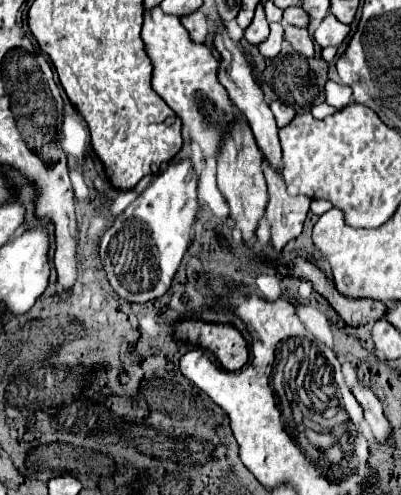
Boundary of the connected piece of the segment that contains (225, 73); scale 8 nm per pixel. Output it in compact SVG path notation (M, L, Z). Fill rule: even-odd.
M217 25L215 27L217 31L217 37L215 37L215 47L217 51L221 53L221 67L219 67L219 79L221 79L221 85L227 89L231 101L237 105L237 109L245 115L253 135L255 135L255 141L265 157L265 161L275 167L277 173L281 173L283 169L283 163L281 163L281 145L279 145L279 137L277 137L277 125L275 125L275 117L269 109L269 105L265 103L263 99L263 91L259 89L259 85L253 81L253 75L251 75L251 65L247 63L245 55L241 53L239 49L239 43L235 43L223 29L223 25Z

